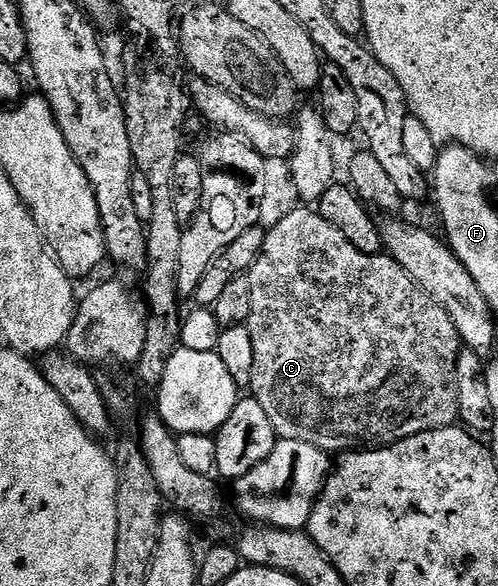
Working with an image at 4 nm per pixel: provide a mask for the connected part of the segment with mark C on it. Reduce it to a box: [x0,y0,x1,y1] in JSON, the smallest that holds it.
[247,207,463,451]

